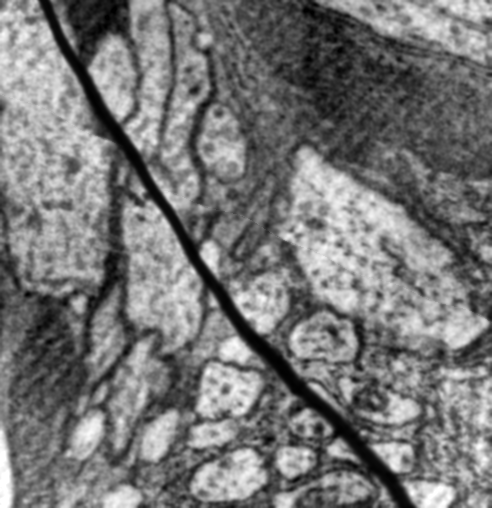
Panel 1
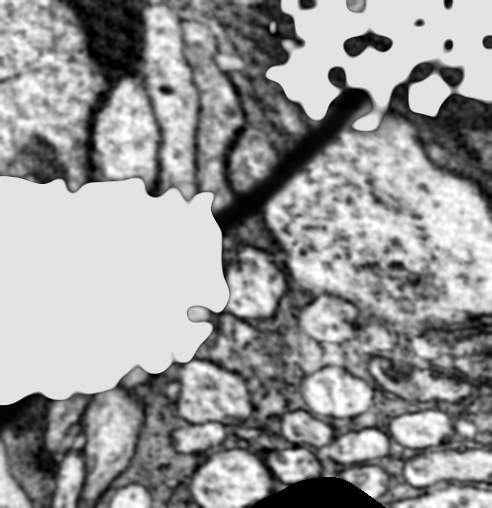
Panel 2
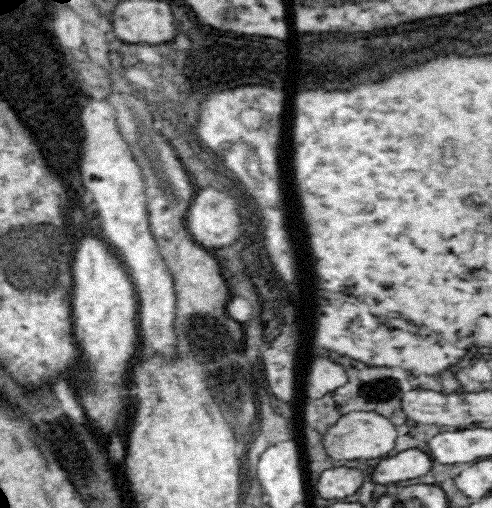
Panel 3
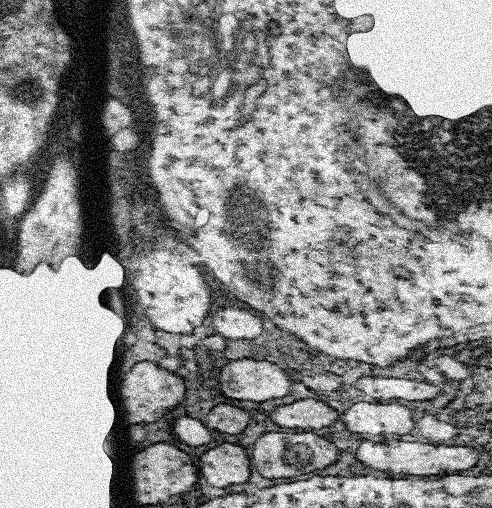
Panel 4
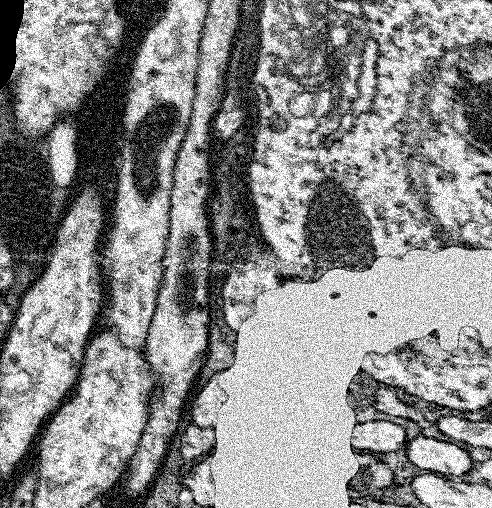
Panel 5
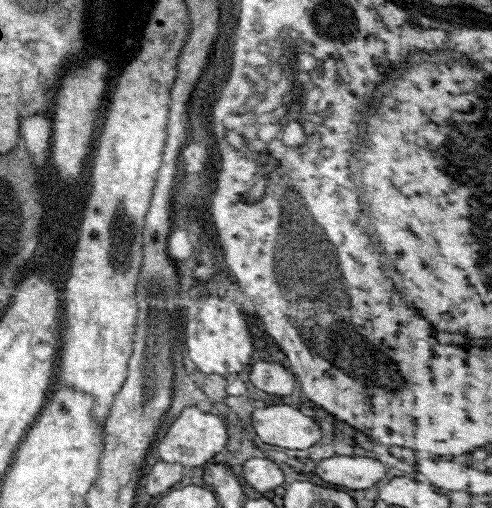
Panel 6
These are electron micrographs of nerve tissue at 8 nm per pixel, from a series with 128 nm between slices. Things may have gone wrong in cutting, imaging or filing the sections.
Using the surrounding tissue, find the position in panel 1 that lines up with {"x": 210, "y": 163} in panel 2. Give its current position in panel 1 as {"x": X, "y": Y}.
{"x": 174, "y": 129}

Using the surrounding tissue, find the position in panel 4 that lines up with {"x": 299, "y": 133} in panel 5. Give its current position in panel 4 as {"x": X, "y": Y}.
{"x": 197, "y": 120}

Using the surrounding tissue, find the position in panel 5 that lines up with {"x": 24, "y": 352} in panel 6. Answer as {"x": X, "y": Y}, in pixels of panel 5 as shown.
{"x": 58, "y": 317}

